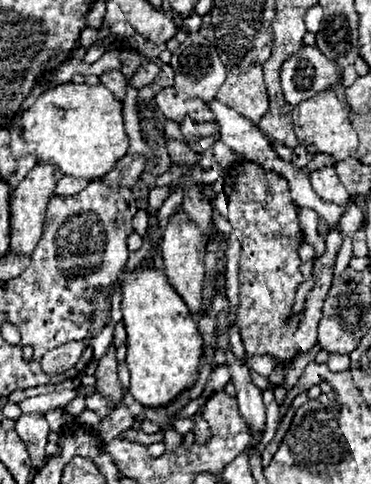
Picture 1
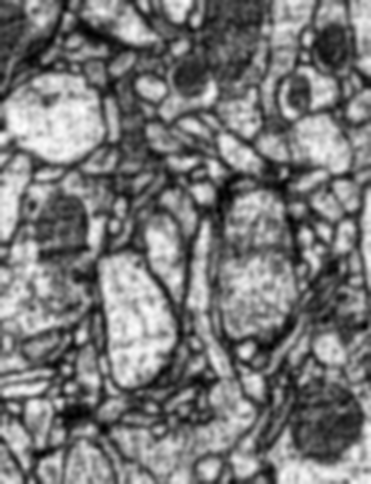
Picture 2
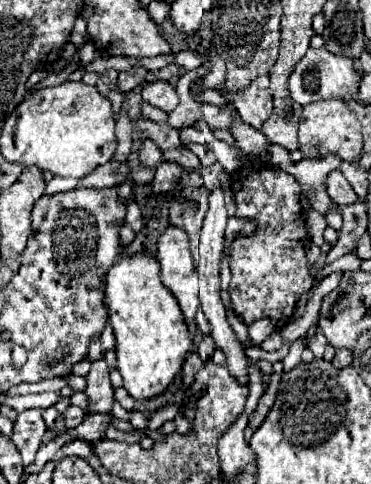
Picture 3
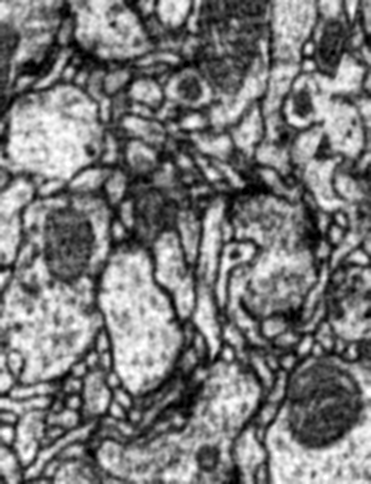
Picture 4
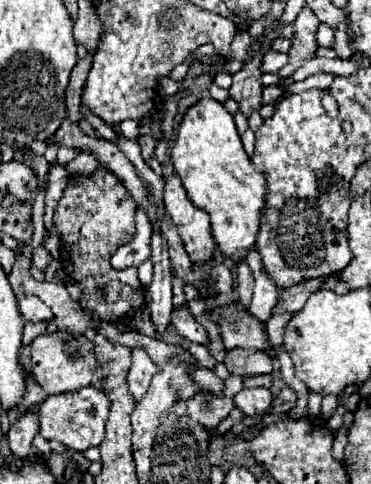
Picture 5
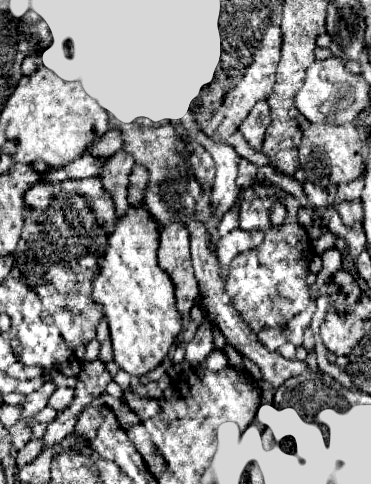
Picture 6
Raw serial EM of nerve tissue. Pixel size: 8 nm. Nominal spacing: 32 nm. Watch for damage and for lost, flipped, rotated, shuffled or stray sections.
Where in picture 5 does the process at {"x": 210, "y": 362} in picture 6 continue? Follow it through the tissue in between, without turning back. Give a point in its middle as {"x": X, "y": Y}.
{"x": 129, "y": 128}

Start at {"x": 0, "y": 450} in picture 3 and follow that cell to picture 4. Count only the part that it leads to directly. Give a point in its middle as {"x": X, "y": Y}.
{"x": 6, "y": 463}

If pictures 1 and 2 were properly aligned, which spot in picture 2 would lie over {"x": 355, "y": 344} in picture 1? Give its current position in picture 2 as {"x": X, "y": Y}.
{"x": 351, "y": 360}

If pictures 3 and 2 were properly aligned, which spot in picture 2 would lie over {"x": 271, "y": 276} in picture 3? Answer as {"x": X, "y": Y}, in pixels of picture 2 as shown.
{"x": 260, "y": 292}

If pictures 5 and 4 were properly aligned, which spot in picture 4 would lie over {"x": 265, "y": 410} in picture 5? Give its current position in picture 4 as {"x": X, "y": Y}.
{"x": 132, "y": 76}

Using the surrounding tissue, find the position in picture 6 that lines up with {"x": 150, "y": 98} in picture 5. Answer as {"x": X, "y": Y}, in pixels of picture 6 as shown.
{"x": 191, "y": 390}

